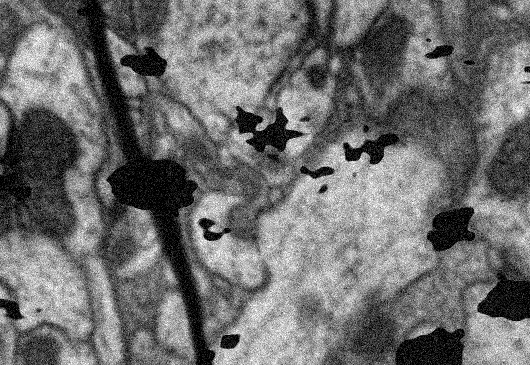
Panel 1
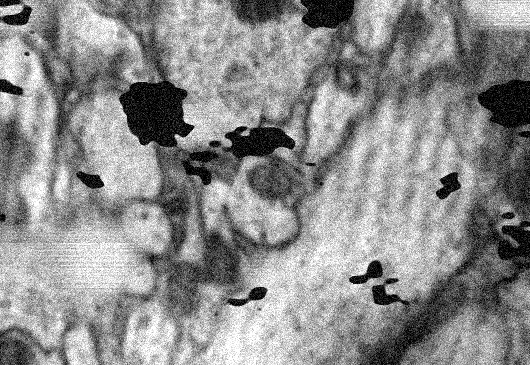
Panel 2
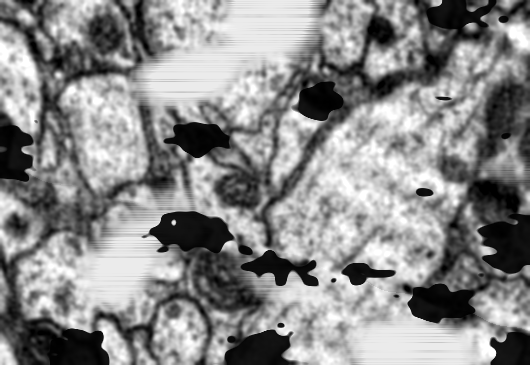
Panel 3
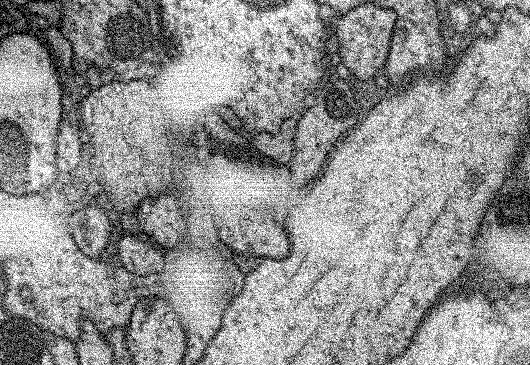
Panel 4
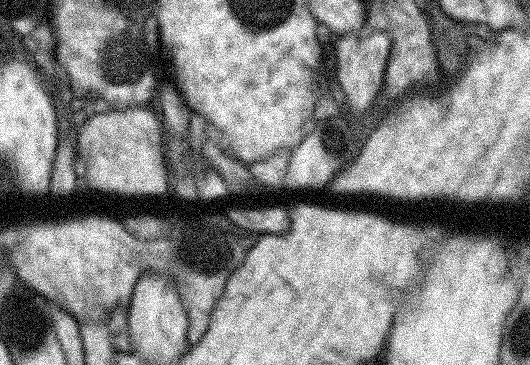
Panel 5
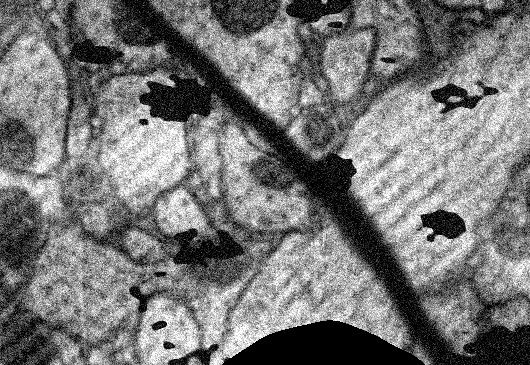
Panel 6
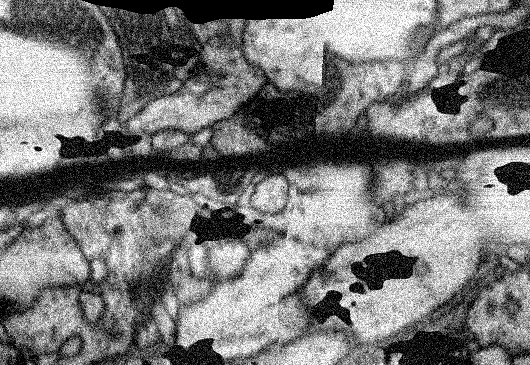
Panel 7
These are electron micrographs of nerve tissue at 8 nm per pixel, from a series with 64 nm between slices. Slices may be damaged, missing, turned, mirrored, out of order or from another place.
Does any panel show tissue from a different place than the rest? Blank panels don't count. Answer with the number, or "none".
7

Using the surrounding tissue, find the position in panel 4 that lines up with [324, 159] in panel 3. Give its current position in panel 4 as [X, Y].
[345, 165]

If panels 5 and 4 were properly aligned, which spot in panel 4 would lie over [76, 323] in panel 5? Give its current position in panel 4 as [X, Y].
[73, 347]

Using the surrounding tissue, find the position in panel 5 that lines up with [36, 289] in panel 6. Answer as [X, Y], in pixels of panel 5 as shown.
[36, 251]

